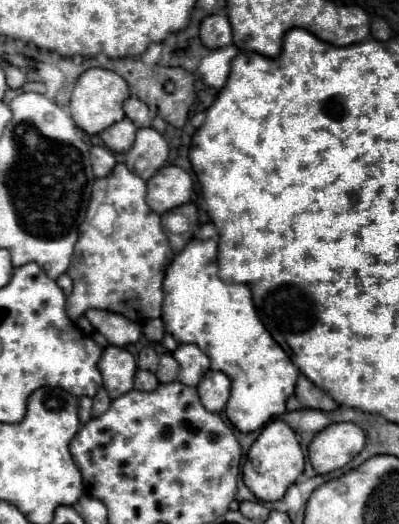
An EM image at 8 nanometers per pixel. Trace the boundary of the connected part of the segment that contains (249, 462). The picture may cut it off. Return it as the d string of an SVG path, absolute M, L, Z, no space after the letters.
M275 419L267 423L257 437L257 441L251 445L245 465L243 465L243 481L251 489L251 493L261 501L279 501L287 487L295 483L295 479L303 473L303 451L295 437L295 431L281 419Z

